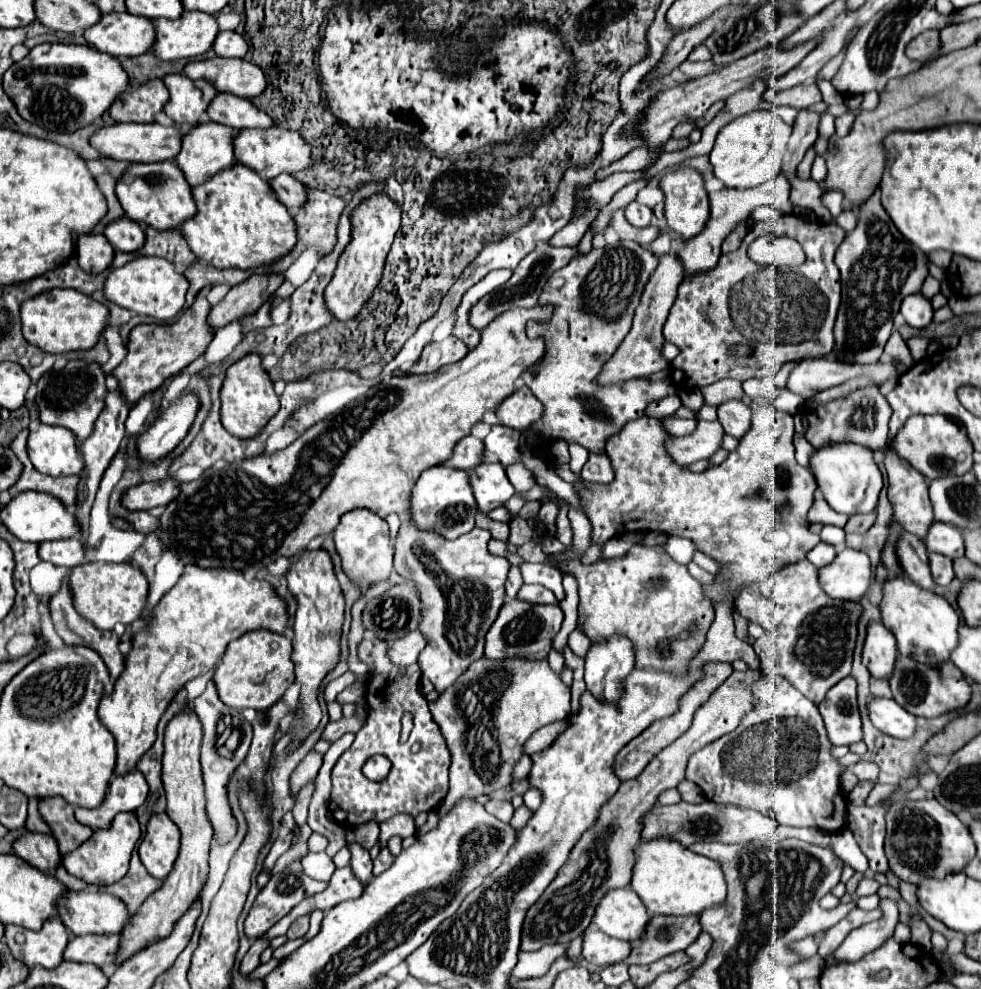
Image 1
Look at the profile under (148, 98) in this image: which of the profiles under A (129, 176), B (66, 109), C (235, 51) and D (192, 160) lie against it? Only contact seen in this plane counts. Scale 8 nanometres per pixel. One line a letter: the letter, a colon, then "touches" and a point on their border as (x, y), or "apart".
A: apart
B: touches (117, 99)
C: apart
D: apart

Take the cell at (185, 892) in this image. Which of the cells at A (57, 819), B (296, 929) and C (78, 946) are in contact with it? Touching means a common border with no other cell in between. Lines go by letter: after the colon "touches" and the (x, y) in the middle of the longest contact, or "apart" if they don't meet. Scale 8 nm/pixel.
A: apart
B: apart
C: touches (118, 950)

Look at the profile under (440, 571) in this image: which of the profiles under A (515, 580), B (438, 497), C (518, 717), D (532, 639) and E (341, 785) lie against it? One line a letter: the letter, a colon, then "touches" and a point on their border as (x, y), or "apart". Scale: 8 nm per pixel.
A: touches (505, 582)
B: touches (436, 532)
C: touches (460, 674)
D: touches (490, 627)
E: touches (420, 669)

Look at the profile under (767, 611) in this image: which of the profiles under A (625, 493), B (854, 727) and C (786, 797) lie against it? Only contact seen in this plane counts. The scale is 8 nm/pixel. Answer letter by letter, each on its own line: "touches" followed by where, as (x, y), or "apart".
A: touches (767, 578)
B: touches (832, 687)
C: touches (792, 686)

